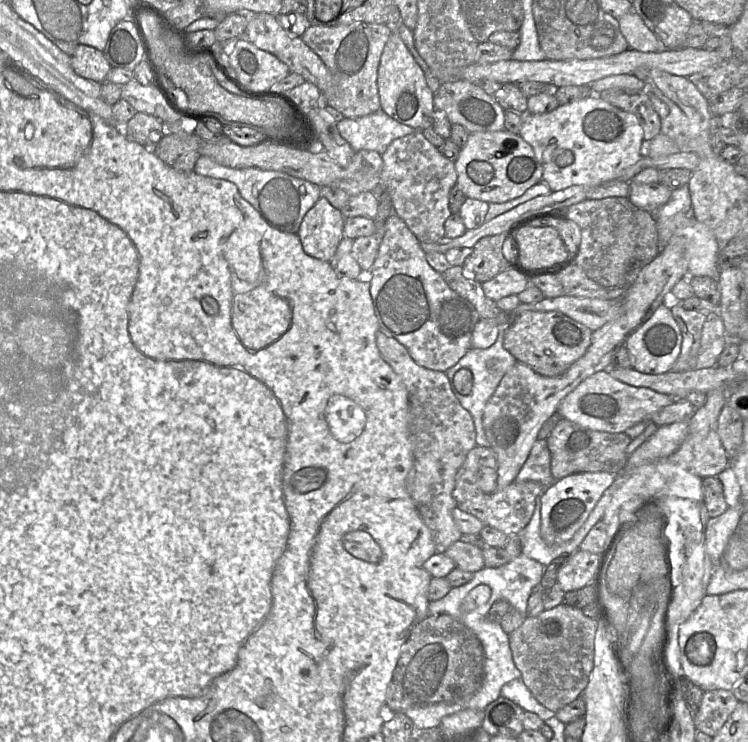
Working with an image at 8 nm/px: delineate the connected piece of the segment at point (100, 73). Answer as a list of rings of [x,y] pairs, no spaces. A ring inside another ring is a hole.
[[[87,45],[78,46],[70,60],[77,75],[101,84],[112,68],[102,51]]]

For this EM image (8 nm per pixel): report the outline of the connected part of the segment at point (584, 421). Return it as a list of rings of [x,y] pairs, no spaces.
[[[598,371],[585,380],[583,380],[572,392],[570,392],[559,404],[557,413],[562,417],[565,418],[569,421],[575,422],[583,427],[592,429],[592,430],[597,430],[597,431],[603,431],[603,432],[610,432],[610,433],[620,433],[620,432],[625,432],[628,428],[634,426],[635,424],[643,421],[651,421],[651,416],[660,411],[662,408],[665,406],[668,406],[672,404],[676,399],[682,399],[682,398],[674,398],[672,396],[658,393],[652,389],[645,388],[645,387],[634,387],[628,384],[625,384],[615,378],[613,378],[608,372],[606,371]]]

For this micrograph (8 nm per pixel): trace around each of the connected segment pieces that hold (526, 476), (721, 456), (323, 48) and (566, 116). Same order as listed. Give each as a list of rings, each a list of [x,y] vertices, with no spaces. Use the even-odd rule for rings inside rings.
[[[537,439],[527,460],[517,474],[516,482],[534,481],[542,485],[552,485],[551,455],[547,441]]]
[[[711,390],[706,394],[705,404],[697,409],[688,421],[688,435],[677,451],[667,457],[673,462],[692,474],[701,478],[718,476],[729,467],[729,458],[717,433],[718,417],[721,409],[728,399],[720,390]]]
[[[370,23],[307,26],[301,38],[321,58],[331,74],[331,84],[322,93],[323,104],[339,111],[344,118],[359,118],[382,109],[377,86],[378,68],[392,28]]]
[[[598,95],[559,105],[548,113],[521,115],[523,123],[519,135],[531,145],[543,165],[543,180],[552,192],[571,186],[602,185],[619,177],[623,170],[644,156],[644,132],[637,117]],[[564,150],[572,151],[575,159],[571,165],[560,167],[556,157]]]

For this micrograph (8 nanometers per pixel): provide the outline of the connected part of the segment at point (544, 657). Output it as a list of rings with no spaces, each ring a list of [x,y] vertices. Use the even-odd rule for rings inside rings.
[[[561,603],[535,617],[525,617],[521,626],[508,635],[521,679],[541,705],[557,712],[582,695],[594,668],[597,629],[597,620],[584,615],[581,609]]]

